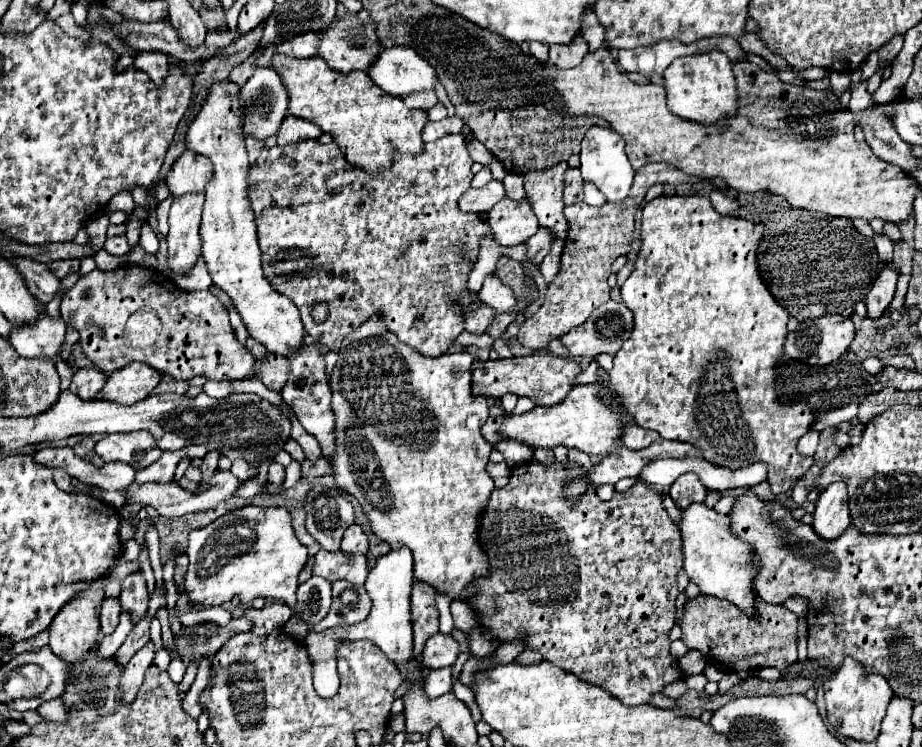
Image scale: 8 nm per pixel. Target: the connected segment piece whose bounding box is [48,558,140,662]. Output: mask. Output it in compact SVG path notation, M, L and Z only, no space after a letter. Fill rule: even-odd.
M120 558L106 572L106 576L100 576L98 580L94 580L94 584L86 584L86 592L82 592L82 596L76 596L74 600L70 600L70 604L66 604L66 608L62 608L62 612L58 612L58 616L54 616L54 620L52 620L50 628L48 628L48 632L50 632L48 646L52 648L52 652L58 654L66 662L82 660L86 656L86 652L90 652L98 642L98 632L100 632L98 614L100 614L100 602L104 598L104 586L111 579L122 582L128 574L136 572L138 568L140 568L138 560L126 561Z

